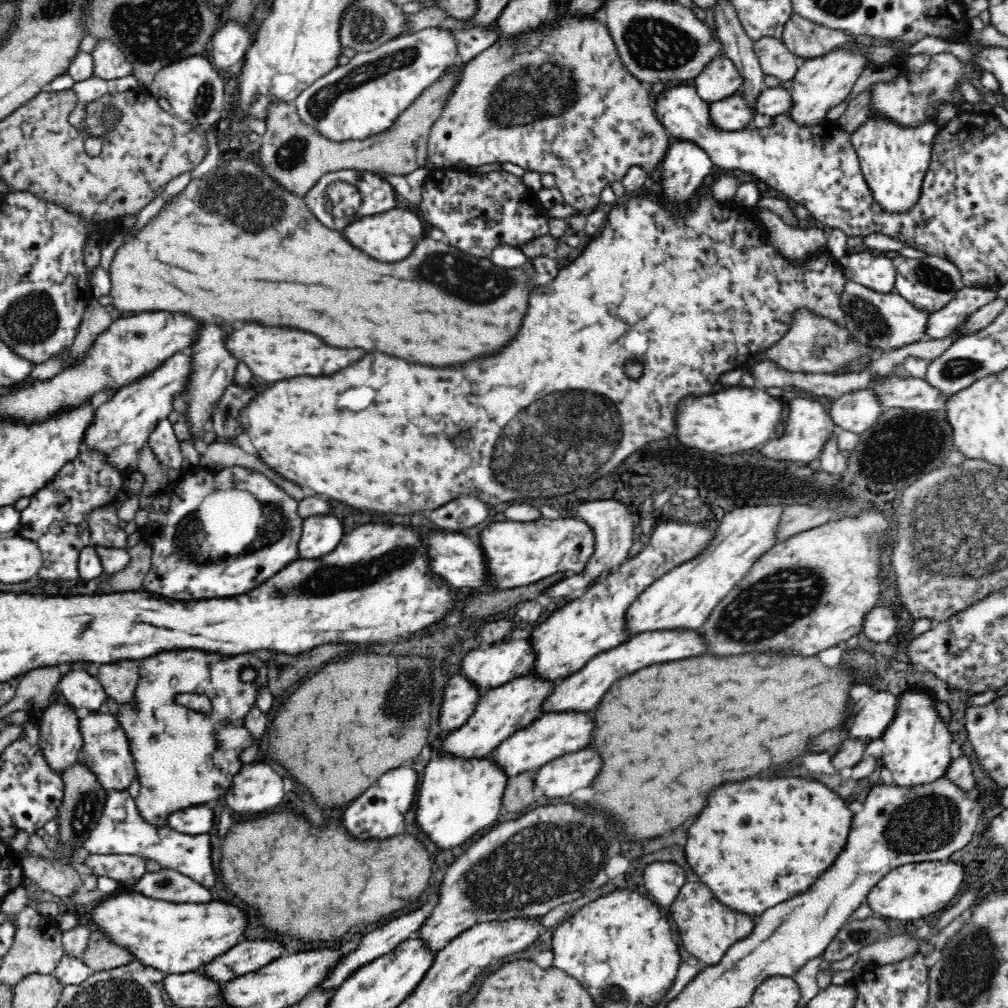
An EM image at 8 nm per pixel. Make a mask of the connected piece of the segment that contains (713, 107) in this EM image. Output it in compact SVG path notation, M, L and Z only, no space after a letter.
M732 95L724 100L709 103L709 105L711 119L718 128L732 132L732 130L739 131L752 127L753 116L756 114L756 108L750 106L744 97Z

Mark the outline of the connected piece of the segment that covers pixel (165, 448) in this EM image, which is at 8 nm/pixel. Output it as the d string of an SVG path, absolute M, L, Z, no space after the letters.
M160 420L152 435L148 438L148 446L162 468L181 470L183 455L179 446L172 424L166 420Z

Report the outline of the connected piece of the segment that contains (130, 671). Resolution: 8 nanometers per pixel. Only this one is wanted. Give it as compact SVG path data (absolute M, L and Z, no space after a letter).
M119 660L98 665L97 679L105 688L109 699L119 705L128 703L134 697L140 680L140 660Z

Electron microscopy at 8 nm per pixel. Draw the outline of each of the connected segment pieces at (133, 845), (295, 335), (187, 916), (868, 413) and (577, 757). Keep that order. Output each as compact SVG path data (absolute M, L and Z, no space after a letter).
M126 788L108 790L102 816L95 827L91 829L86 840L82 842L88 854L119 854L139 856L146 861L154 861L161 868L174 869L178 873L202 882L204 888L212 888L218 880L218 874L212 864L212 845L210 835L198 834L196 836L178 832L169 825L158 829L148 825L136 808L134 798Z
M246 324L240 330L232 330L226 344L231 353L240 358L240 362L246 362L256 376L268 382L288 380L294 376L328 376L362 360L366 354L360 348L332 348L310 332L294 328L272 328L260 324Z
M124 890L96 902L92 922L114 943L128 949L141 964L164 974L198 970L238 944L248 928L244 910L232 904L174 904Z
M867 387L837 398L831 403L829 413L839 430L862 435L864 430L872 428L880 420L884 410L877 394Z
M580 750L541 766L534 772L535 785L544 790L546 798L564 798L580 788L592 786L600 774L602 758L596 750Z

